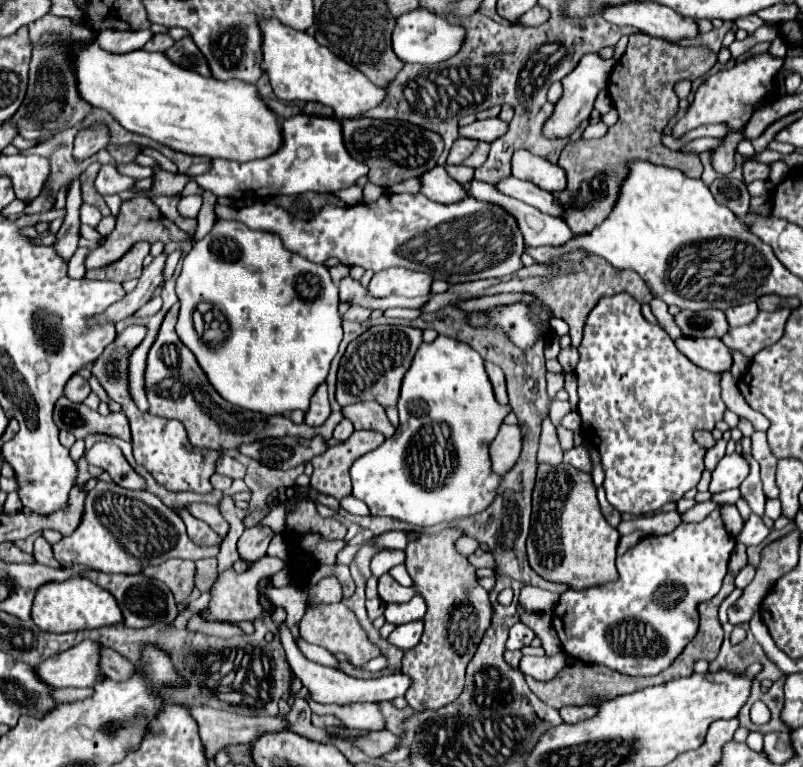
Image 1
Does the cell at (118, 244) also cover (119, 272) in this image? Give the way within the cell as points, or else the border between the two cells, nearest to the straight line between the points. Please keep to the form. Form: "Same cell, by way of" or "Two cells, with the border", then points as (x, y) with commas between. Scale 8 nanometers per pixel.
Two cells, with the border (87, 271), (96, 268), (105, 268), (107, 267), (107, 265), (114, 264), (115, 261), (121, 260), (138, 242), (149, 242), (151, 245)

